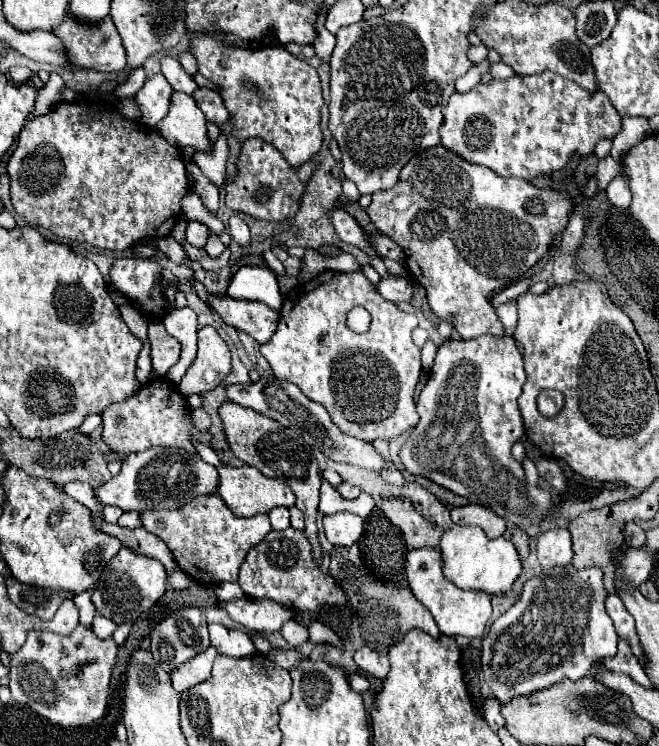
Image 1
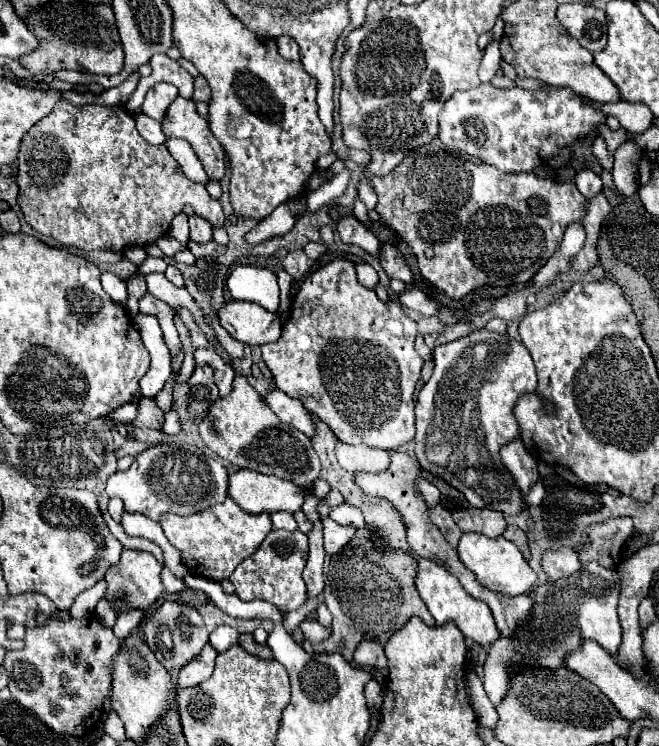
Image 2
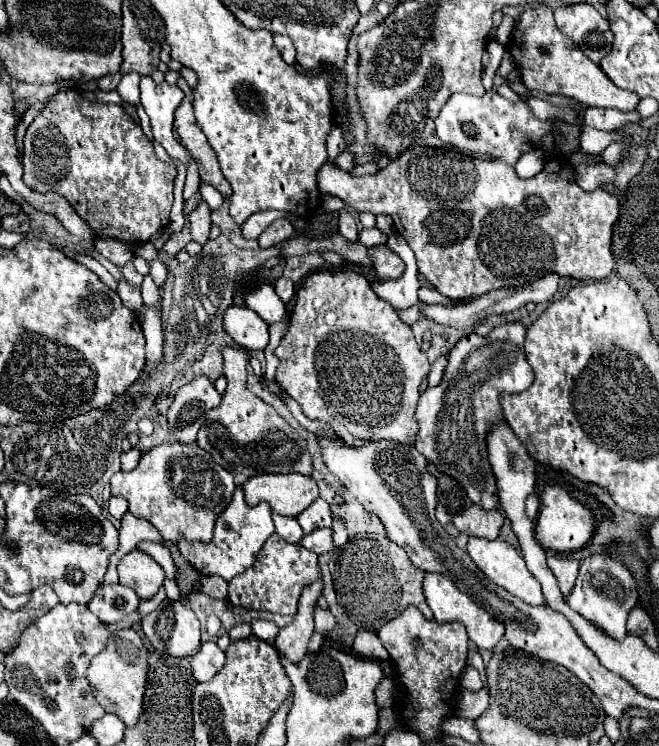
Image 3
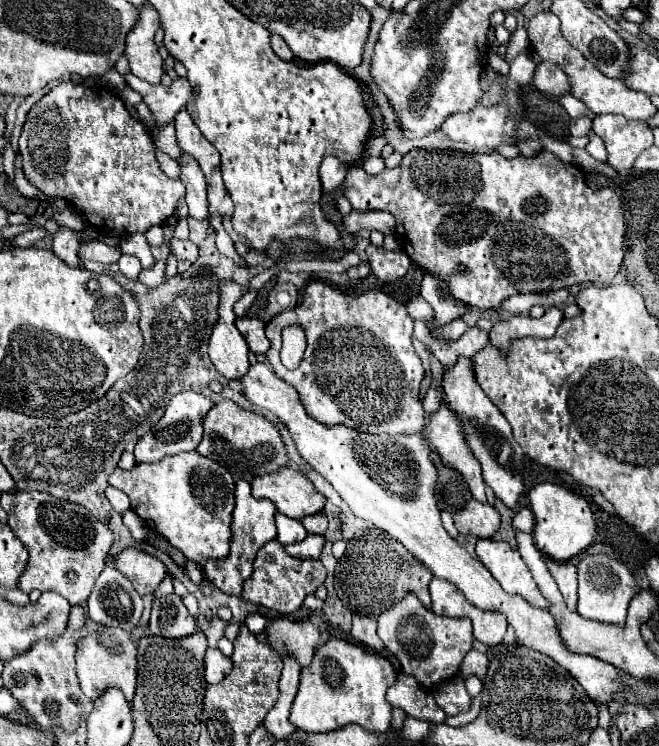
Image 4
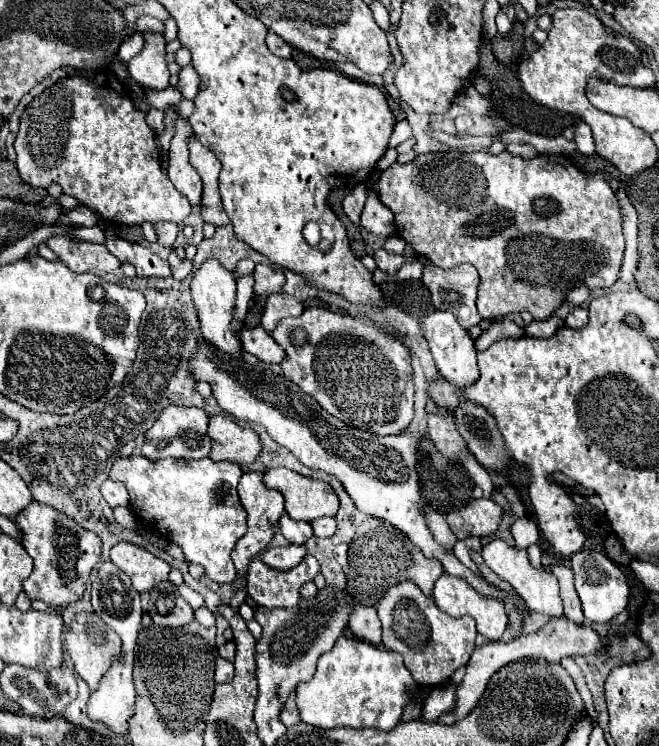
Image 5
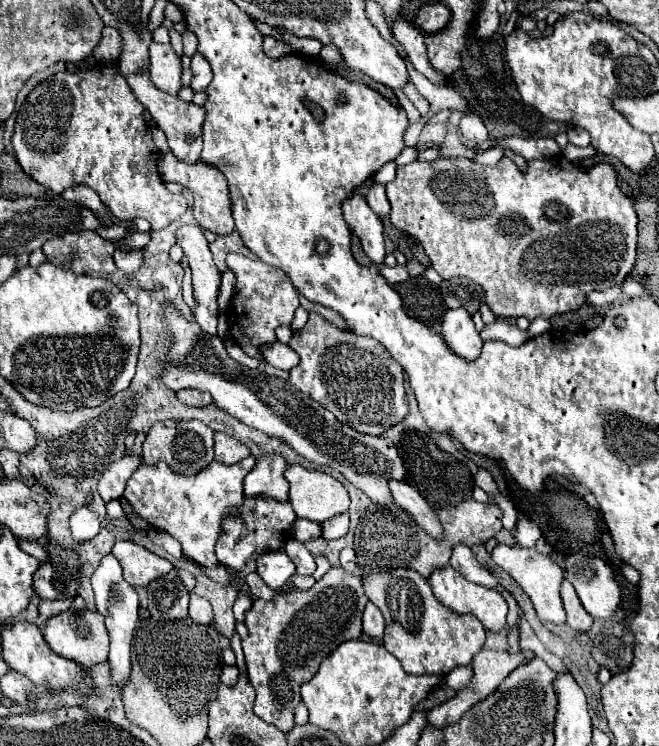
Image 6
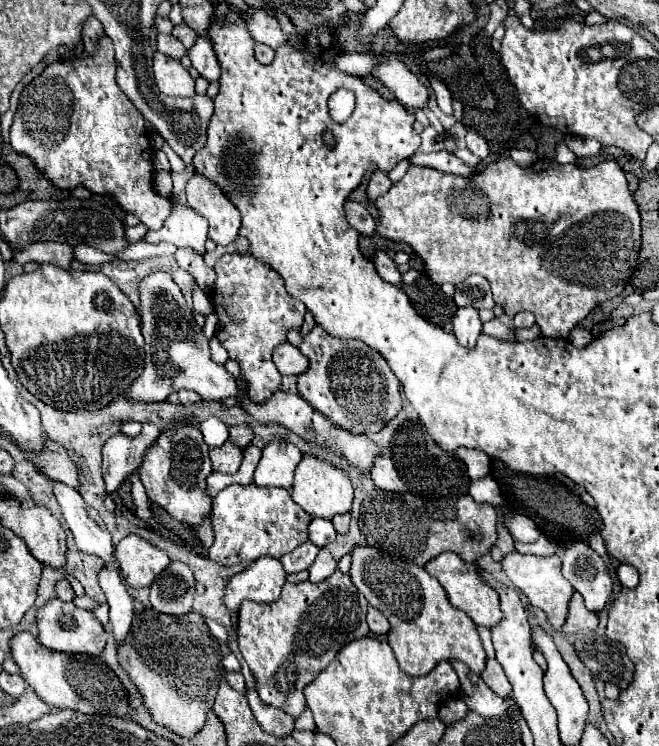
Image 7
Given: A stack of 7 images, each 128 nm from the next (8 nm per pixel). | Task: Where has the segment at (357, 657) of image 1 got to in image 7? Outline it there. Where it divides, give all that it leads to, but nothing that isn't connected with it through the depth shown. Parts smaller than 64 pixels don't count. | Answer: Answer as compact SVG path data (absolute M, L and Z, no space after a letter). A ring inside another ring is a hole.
M368 606L368 626L370 626L370 632L376 636L386 636L390 630L390 624L384 618L384 614L372 606Z

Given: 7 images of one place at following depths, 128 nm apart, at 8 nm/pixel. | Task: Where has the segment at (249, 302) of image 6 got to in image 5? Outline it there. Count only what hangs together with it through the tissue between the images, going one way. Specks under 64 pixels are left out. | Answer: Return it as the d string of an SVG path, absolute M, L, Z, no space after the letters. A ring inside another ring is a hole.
M256 264L254 278L256 278L254 292L258 296L270 296L272 292L282 292L282 286L284 286L282 270L266 266L266 264Z

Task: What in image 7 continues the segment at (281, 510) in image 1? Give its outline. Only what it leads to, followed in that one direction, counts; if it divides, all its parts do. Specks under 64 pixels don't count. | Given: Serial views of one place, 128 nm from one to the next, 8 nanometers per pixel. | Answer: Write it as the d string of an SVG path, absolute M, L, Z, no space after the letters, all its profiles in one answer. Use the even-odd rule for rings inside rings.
M312 518L308 532L310 532L310 542L320 548L336 538L336 530L334 530L332 522L324 520L324 518Z

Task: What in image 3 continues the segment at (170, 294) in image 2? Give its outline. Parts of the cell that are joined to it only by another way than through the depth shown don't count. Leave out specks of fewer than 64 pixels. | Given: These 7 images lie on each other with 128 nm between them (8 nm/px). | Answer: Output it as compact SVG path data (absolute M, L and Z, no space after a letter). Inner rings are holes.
M152 260L150 262L150 276L152 276L152 280L154 280L154 284L158 288L164 286L164 282L168 278L168 272L166 272L166 268L164 268L164 264L160 260Z

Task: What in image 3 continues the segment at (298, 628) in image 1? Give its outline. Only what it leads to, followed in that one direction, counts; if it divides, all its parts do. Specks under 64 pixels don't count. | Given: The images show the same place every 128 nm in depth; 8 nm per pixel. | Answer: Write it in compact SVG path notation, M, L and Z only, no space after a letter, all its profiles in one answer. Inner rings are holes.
M316 608L316 614L314 614L314 630L320 632L320 634L328 634L336 628L336 622L332 620L332 614L322 610L322 608Z

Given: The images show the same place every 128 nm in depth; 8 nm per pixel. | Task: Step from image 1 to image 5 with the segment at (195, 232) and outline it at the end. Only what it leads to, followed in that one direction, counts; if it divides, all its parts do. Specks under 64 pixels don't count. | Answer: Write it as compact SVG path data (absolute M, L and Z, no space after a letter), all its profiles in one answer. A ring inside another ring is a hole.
M174 108L164 110L164 124L168 128L174 128L174 138L172 138L172 146L170 146L170 166L168 166L168 178L172 180L172 184L176 186L176 190L180 190L188 202L192 206L200 204L202 198L202 180L200 174L192 168L192 164L188 162L188 138L192 134L192 128L188 124L188 120L180 118Z

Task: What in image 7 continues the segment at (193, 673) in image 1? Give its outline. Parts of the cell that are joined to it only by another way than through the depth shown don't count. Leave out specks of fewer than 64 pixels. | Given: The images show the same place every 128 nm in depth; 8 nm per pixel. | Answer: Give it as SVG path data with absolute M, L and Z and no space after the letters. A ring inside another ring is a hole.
M226 672L226 682L228 682L236 692L246 692L246 684L244 684L242 672Z

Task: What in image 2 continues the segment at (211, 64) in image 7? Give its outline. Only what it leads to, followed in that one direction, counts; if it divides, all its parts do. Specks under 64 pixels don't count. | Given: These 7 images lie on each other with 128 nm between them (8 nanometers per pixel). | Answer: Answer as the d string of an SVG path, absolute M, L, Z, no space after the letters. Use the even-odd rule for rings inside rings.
M158 82L158 84L154 84L154 86L148 90L146 100L144 100L144 104L142 104L142 112L148 114L150 118L162 122L168 104L170 104L176 96L178 96L178 88L176 88L176 86L166 84L166 82ZM167 139L164 143L169 152L176 158L176 162L182 166L184 174L194 180L194 182L202 182L206 184L208 182L208 174L204 172L196 152L192 150L192 147L188 142L179 139Z

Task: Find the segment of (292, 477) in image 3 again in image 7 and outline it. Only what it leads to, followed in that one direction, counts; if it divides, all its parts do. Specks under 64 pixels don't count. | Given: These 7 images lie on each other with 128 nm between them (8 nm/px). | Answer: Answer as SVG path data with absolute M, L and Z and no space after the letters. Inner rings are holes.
M304 454L300 464L296 466L294 486L292 486L290 494L292 494L292 500L296 504L300 504L310 516L318 516L318 518L330 520L334 514L350 512L352 498L354 498L354 488L352 488L350 478L344 472L340 472L338 468L334 468L332 464L328 464L324 460L318 460L314 456Z

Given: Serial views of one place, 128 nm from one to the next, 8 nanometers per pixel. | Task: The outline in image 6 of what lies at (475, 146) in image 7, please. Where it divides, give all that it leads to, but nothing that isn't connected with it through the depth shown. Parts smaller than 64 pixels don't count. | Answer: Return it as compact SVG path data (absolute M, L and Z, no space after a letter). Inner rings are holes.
M466 114L462 116L460 120L460 132L464 138L480 144L488 138L488 132L486 132L486 126L482 124L482 120L476 116L476 114Z

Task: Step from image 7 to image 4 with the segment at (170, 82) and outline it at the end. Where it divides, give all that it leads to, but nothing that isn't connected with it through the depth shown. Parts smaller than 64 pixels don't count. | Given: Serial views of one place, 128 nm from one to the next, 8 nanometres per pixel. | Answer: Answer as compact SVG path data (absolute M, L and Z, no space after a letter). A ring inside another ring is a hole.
M148 2L138 8L138 24L126 36L124 56L128 58L130 72L150 84L158 84L162 72L162 56L156 50L154 34L160 28L158 12Z

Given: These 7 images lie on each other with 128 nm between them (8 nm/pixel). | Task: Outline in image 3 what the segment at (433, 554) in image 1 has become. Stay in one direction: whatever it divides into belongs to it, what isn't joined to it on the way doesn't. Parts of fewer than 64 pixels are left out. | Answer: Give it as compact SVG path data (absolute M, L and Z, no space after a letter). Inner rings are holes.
M426 572L424 574L424 596L426 596L426 602L430 606L430 610L434 612L434 618L438 622L452 622L452 620L458 620L466 626L468 630L468 638L478 646L478 648L486 648L486 650L492 650L498 640L504 636L504 624L500 624L494 616L490 616L484 608L480 608L470 596L466 596L464 592L460 592L456 588L456 584L452 584L452 580L448 580L446 576L440 576L436 572Z

